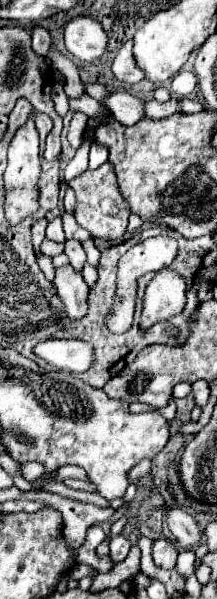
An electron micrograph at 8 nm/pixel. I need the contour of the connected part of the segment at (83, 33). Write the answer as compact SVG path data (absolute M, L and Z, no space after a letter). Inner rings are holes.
M76 17L66 27L66 49L84 61L96 61L106 53L108 35L96 17Z

